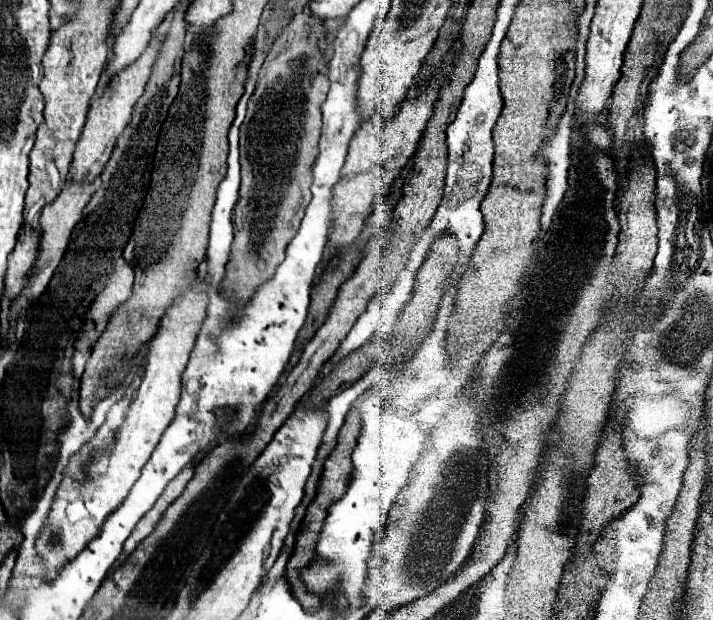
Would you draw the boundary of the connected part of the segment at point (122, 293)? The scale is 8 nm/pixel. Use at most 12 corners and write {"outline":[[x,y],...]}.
{"outline":[[119,261],[87,321],[109,321],[129,299],[133,265]]}

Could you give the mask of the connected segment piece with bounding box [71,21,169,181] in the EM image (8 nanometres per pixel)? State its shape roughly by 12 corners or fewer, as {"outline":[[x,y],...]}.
{"outline":[[167,21],[149,51],[91,101],[71,179],[97,179],[151,75]]}

